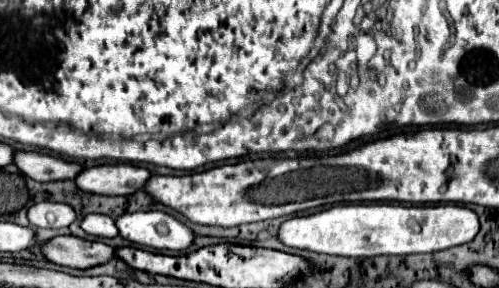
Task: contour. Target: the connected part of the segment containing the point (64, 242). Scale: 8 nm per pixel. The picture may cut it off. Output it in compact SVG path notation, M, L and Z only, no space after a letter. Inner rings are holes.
M53 237L51 241L41 245L41 253L47 261L61 267L89 269L113 259L113 247L101 241L85 241L81 237Z

